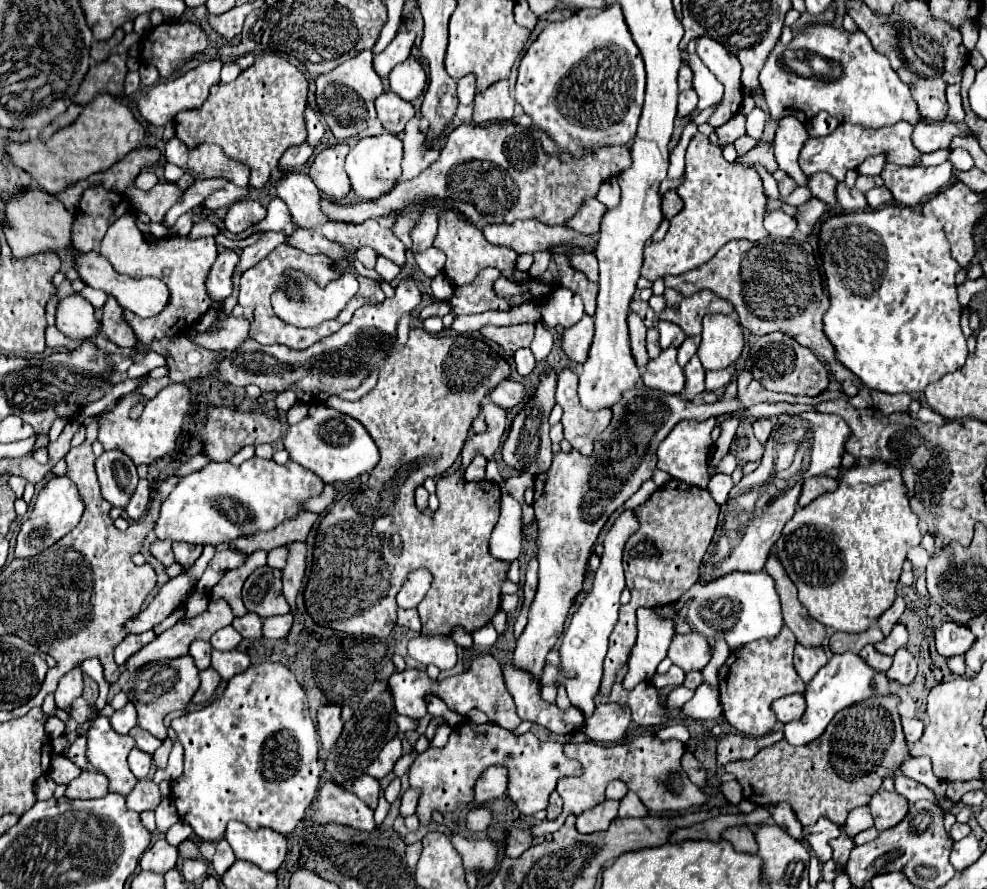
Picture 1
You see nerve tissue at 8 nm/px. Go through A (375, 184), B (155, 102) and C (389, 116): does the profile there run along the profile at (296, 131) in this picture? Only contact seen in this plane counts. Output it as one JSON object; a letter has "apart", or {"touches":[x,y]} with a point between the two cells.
{"A":"apart","B":{"touches":[196,106]},"C":"apart"}

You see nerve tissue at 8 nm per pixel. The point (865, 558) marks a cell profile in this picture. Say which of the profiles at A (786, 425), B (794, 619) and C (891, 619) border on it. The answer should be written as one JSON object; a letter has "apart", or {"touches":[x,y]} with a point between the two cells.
{"A":{"touches":[782,529]},"B":{"touches":[797,593]},"C":{"touches":[887,609]}}

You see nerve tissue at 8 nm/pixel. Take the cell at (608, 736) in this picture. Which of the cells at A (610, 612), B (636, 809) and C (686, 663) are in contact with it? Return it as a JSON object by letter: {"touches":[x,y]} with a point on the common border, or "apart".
{"A":{"touches":[591,713]},"B":"apart","C":"apart"}

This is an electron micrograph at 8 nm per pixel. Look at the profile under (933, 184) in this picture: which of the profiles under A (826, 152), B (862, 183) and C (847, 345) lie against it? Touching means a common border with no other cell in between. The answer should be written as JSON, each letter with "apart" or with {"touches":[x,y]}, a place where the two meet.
{"A":{"touches":[901,164]},"B":{"touches":[882,179]},"C":{"touches":[904,205]}}

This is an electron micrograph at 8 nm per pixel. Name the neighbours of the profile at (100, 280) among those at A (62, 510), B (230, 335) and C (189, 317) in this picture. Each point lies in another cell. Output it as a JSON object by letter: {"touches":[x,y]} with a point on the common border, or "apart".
{"A":"apart","B":"apart","C":{"touches":[138,278]}}

